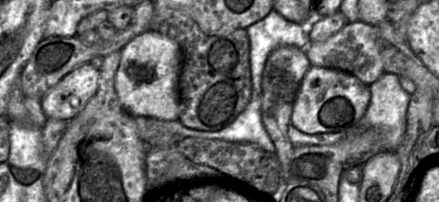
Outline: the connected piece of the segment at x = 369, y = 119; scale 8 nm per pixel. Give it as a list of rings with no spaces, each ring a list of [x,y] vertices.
[[[384,73],[369,87],[370,102],[357,123],[357,129],[385,131],[385,151],[395,151],[407,129],[407,109],[411,95],[400,85],[399,76],[393,73]]]

